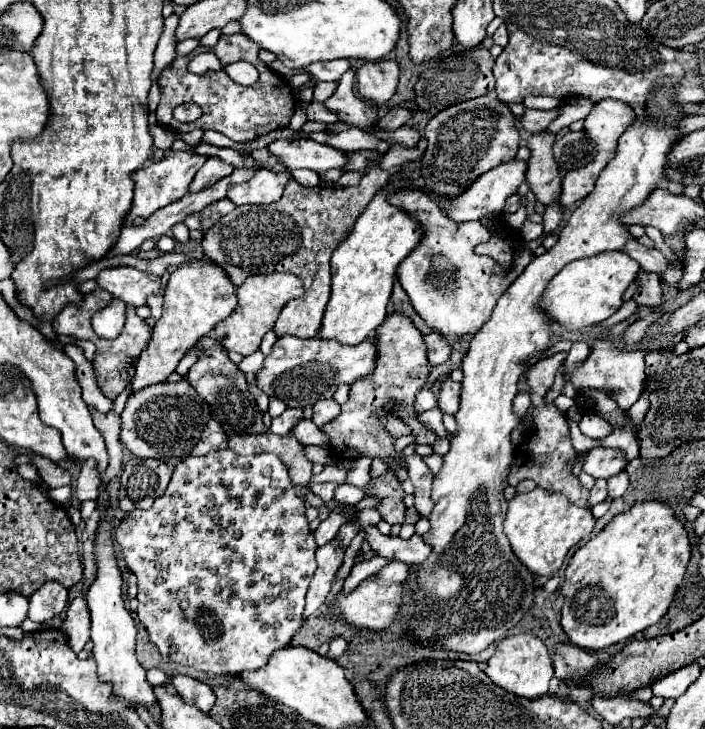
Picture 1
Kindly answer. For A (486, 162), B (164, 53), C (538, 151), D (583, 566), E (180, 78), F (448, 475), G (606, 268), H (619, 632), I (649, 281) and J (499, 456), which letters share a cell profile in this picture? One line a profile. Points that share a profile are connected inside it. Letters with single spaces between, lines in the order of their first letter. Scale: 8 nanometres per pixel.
A
B
C
D H
E
F J
G
I

